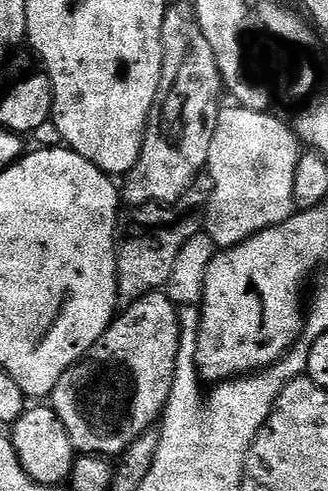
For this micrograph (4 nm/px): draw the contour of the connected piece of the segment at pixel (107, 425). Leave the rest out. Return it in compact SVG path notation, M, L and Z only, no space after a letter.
M155 293L137 299L125 310L123 316L121 314L110 324L94 351L66 371L50 396L50 406L60 417L60 421L64 422L69 440L79 454L107 457L121 455L132 441L159 422L166 409L178 360L179 308L170 300L169 295Z

